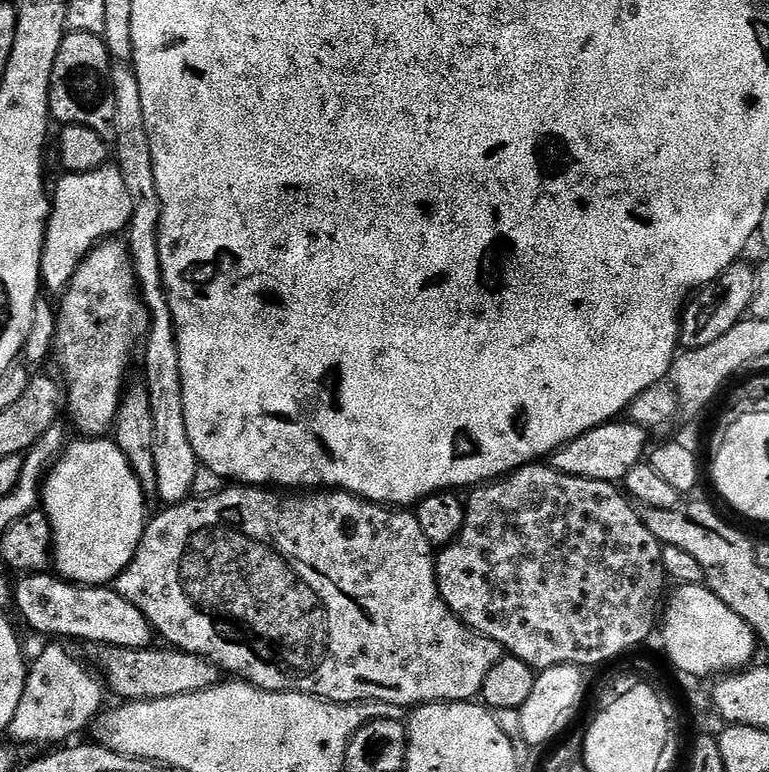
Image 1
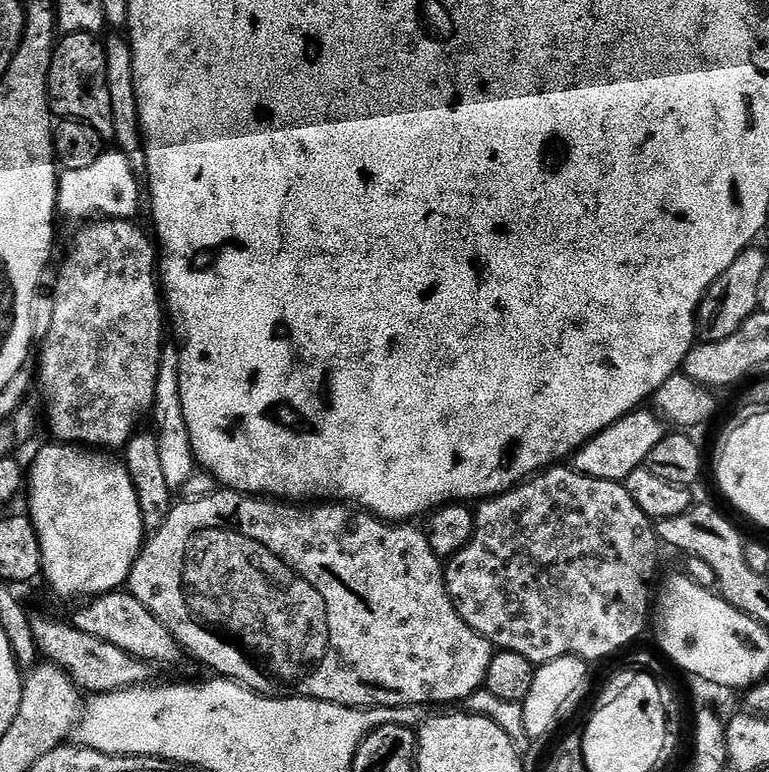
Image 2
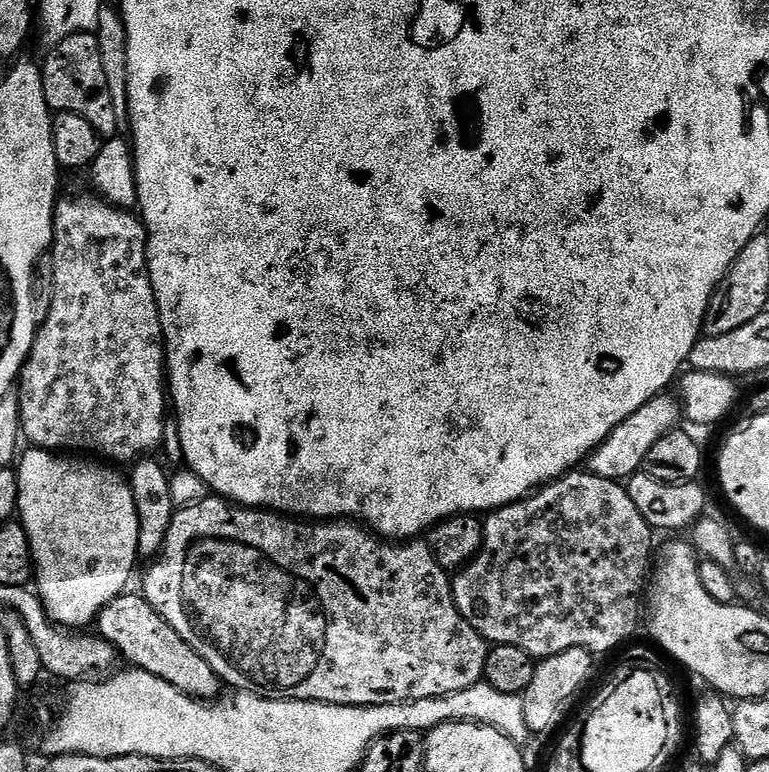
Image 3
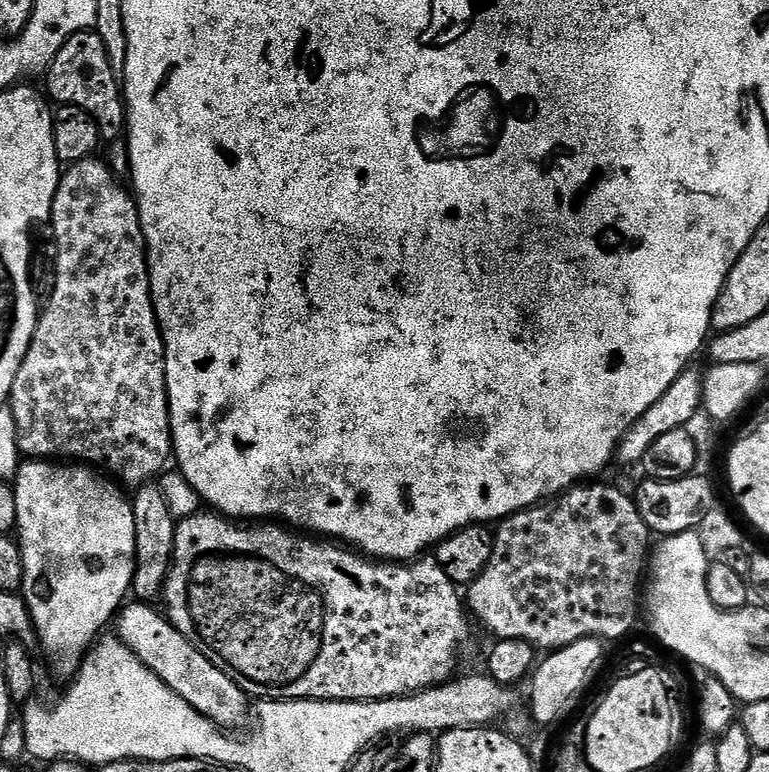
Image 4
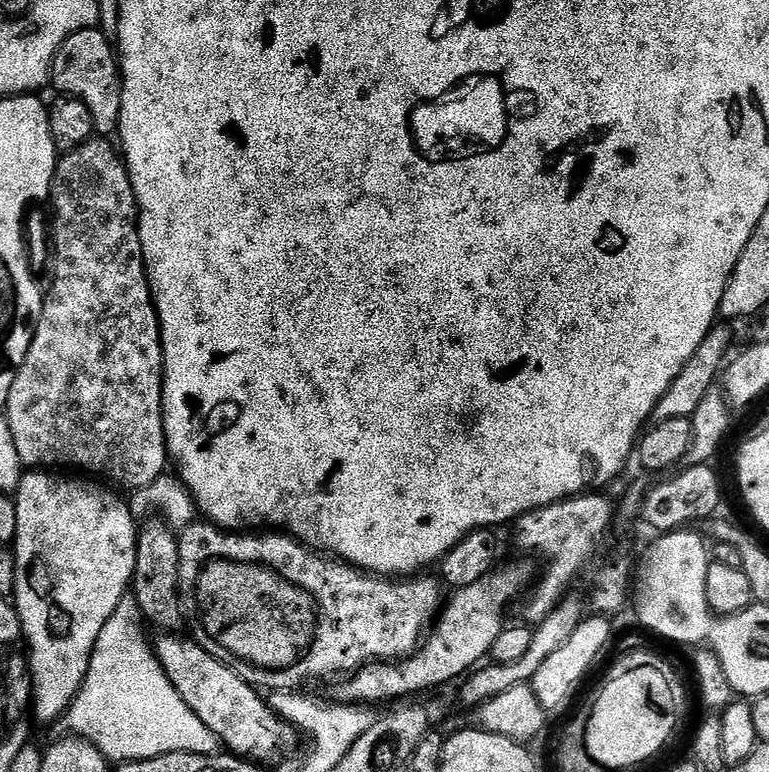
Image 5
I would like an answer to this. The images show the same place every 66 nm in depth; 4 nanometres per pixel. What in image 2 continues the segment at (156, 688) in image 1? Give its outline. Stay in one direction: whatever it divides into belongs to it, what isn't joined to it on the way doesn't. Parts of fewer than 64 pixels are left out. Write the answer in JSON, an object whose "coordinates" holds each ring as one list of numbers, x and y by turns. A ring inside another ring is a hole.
{"coordinates":[[36,614,32,616,32,625,41,657,57,664,76,687,85,693,121,692,127,688,139,688,153,683,153,665,126,654,126,650,118,650,118,646,110,646,110,642,102,642,102,638,94,638,94,634,78,630,71,622,64,621,63,624,60,620,50,620]]}

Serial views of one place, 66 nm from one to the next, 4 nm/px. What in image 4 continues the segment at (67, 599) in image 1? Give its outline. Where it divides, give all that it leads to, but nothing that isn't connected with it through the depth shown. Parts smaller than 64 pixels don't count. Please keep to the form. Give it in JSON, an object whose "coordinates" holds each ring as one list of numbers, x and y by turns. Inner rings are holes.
{"coordinates":[[128,602,121,607,114,620,115,635,136,657,156,675,162,683,170,686,178,698,182,698,194,710,198,710,208,720,213,720,218,728,236,730,250,720,250,697,229,676,222,674,202,650,190,642,172,625,167,615,155,612,148,602]]}

